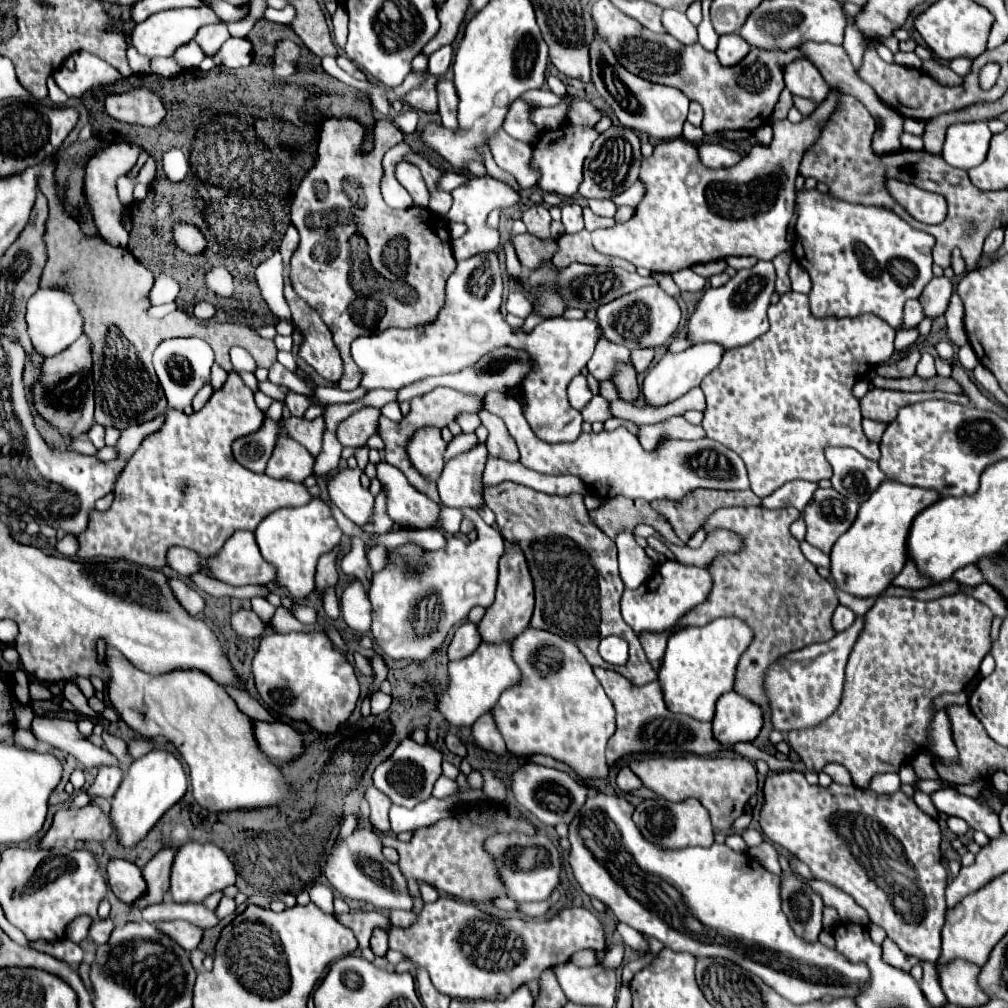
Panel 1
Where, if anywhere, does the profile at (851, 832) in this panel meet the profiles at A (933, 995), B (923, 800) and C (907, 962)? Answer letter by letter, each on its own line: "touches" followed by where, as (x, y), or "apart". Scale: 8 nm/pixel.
A: touches (928, 961)
B: touches (922, 810)
C: touches (902, 950)

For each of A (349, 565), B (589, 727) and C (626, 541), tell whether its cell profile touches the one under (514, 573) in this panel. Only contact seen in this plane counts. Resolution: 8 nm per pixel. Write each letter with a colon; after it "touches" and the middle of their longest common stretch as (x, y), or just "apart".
A: apart
B: touches (520, 633)
C: apart

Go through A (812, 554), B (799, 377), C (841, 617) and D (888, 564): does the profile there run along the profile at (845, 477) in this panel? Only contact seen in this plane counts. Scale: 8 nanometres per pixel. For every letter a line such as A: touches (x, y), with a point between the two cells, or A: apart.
A: apart
B: touches (844, 447)
C: apart
D: touches (873, 492)

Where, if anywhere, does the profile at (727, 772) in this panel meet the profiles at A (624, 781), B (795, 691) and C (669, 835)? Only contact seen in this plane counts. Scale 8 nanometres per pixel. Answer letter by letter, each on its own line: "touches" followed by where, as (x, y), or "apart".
A: touches (636, 775)
B: apart
C: touches (697, 801)

